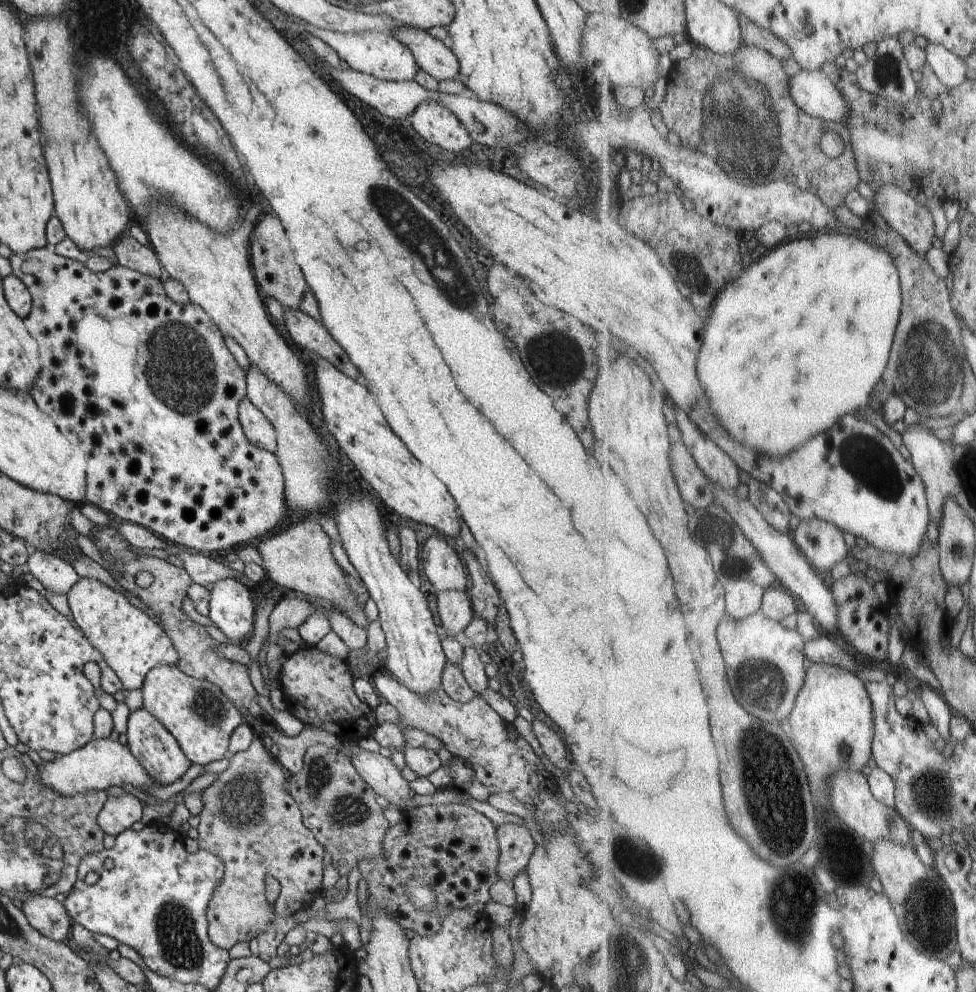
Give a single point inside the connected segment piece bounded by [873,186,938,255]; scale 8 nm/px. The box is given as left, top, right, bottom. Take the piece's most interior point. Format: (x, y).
(916, 222)

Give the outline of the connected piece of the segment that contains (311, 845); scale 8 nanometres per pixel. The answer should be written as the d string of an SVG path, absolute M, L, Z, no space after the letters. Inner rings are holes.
M254 739L245 751L231 755L229 767L200 792L203 807L197 827L199 848L222 858L222 868L225 868L222 884L214 890L207 910L210 940L221 949L229 951L238 942L251 942L266 932L273 915L279 918L295 915L299 910L310 907L321 892L325 848L306 828L300 807L294 797L284 790L286 781L283 766L270 756L262 740ZM268 874L281 884L281 896L273 904L274 912L270 910L270 903L264 894L264 876Z

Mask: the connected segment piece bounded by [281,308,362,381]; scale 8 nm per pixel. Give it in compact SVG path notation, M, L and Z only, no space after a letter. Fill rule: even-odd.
M284 308L281 323L298 346L329 360L338 370L360 381L360 370L350 362L344 349L330 336L321 320L312 318L300 308Z

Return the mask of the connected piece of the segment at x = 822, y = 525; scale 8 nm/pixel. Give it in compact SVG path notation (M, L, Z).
M801 519L793 532L795 539L815 568L830 572L834 566L851 556L844 529L821 519Z

